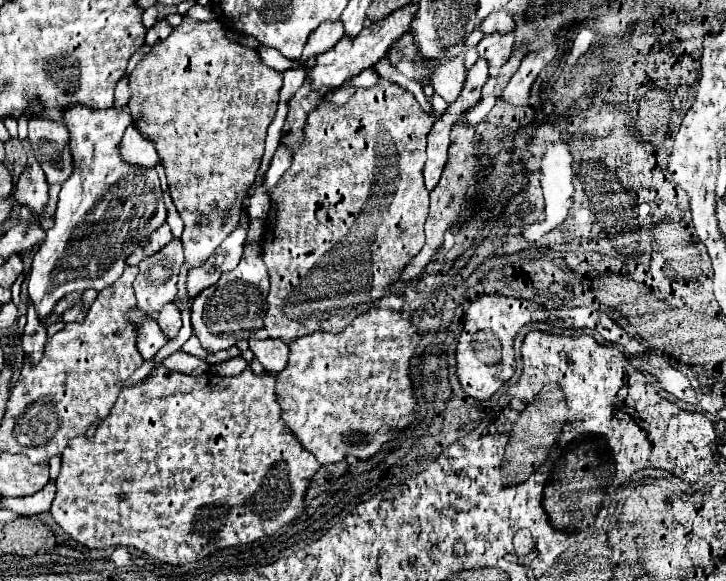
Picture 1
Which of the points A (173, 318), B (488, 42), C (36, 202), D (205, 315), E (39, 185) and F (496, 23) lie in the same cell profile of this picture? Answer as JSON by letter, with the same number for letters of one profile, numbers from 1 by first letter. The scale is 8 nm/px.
{"A":1,"B":2,"C":3,"D":4,"E":3,"F":5}

